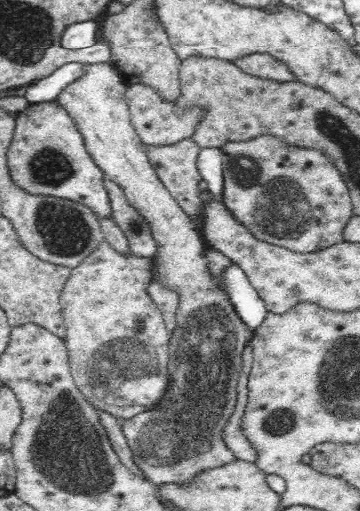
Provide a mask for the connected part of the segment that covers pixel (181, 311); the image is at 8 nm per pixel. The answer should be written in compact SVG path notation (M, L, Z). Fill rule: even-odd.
M97 63L83 66L85 73L67 85L56 102L67 110L74 120L78 131L85 138L85 147L93 161L111 178L126 195L131 207L134 207L147 220L155 243L158 245L153 259L152 274L154 281L177 291L179 305L176 313L176 326L171 331L168 342L168 390L154 408L142 412L139 416L125 420L121 426L127 443L134 455L135 464L143 471L145 480L153 485L177 484L187 486L194 483L194 478L206 469L215 469L237 461L238 457L227 448L223 440L223 427L231 417L237 403L237 381L241 371L241 355L245 345L251 342L254 330L251 330L239 314L235 312L228 292L225 292L214 275L209 272L205 261L205 241L202 232L195 228L191 218L173 199L165 184L161 182L155 168L151 166L142 140L131 126L131 117L126 102L127 83L111 63Z

